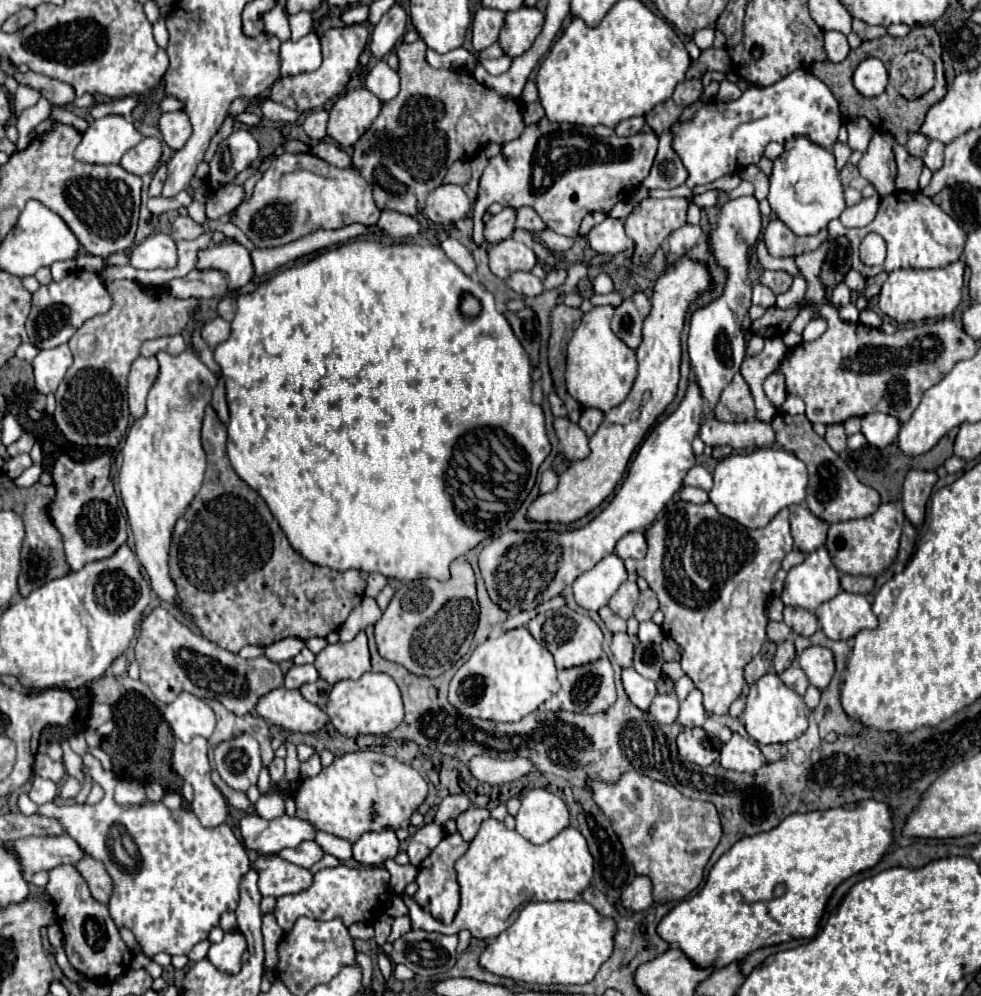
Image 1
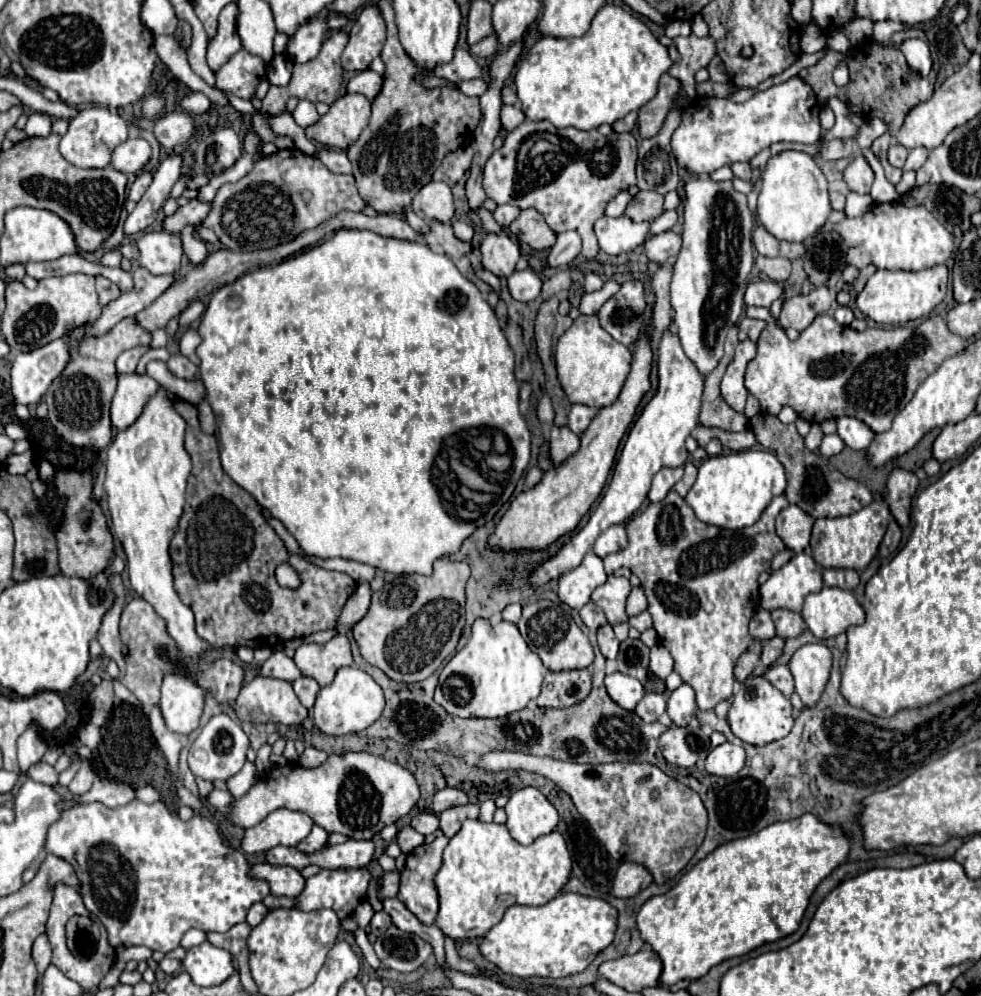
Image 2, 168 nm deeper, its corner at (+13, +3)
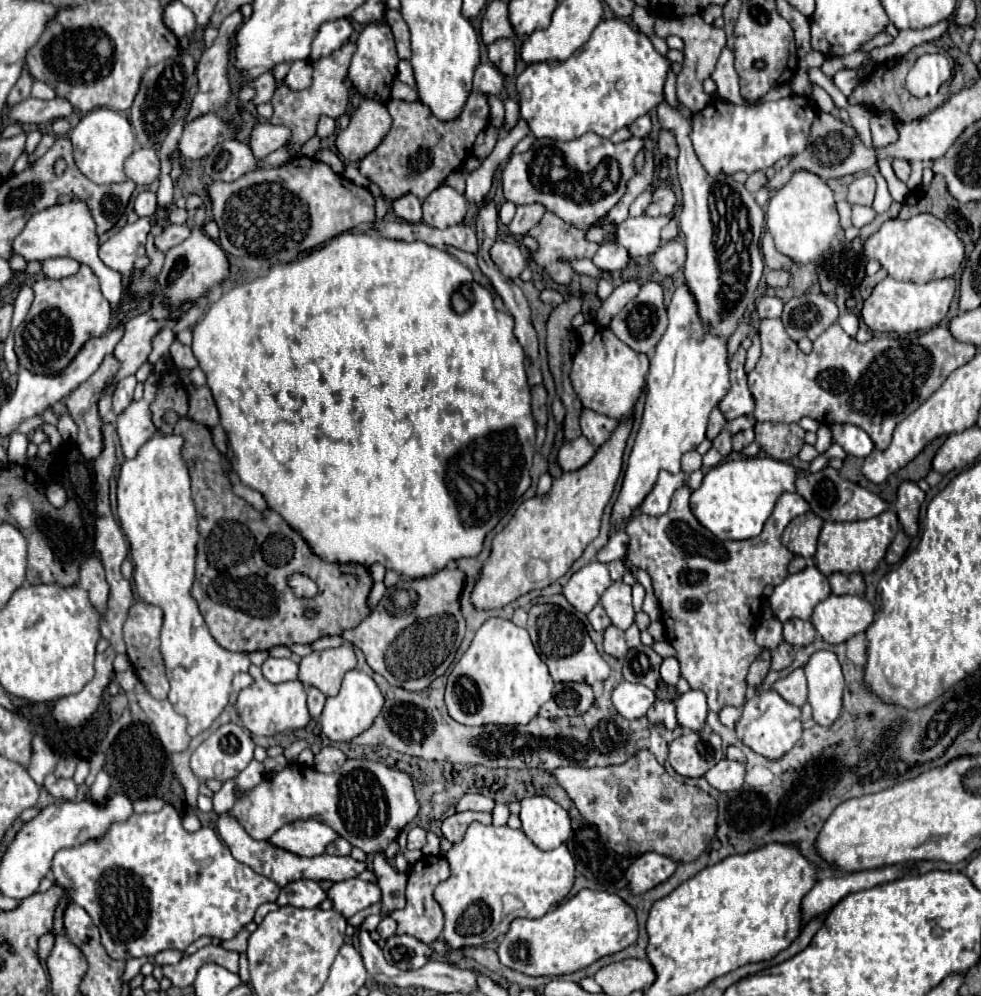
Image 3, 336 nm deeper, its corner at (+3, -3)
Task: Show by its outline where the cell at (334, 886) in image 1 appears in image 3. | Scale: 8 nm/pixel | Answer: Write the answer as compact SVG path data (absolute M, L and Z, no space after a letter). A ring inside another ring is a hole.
M355 877L333 883L331 889L327 891L327 897L333 901L333 909L339 911L345 919L349 919L357 911L377 903L381 899L381 889L375 883L367 883Z

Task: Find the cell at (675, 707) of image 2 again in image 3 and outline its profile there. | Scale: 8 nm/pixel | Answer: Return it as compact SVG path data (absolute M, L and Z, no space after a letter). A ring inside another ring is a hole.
M687 691L675 699L677 705L677 721L681 727L699 731L705 725L707 717L707 699L703 691Z

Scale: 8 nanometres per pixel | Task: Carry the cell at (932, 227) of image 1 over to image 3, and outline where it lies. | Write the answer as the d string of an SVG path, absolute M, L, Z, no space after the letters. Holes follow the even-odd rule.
M921 213L907 221L903 219L885 221L877 233L865 239L863 253L867 255L867 261L871 259L879 261L881 267L887 269L887 273L893 279L913 281L913 283L927 283L931 279L943 279L955 275L965 257L963 241L931 213Z

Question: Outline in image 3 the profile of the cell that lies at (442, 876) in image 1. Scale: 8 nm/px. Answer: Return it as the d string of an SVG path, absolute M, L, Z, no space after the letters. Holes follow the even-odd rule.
M423 855L411 867L409 881L407 881L407 905L405 905L405 909L399 909L399 911L391 913L391 917L397 921L397 933L399 935L405 933L405 935L417 937L419 941L423 941L427 945L431 941L435 941L437 937L441 937L441 931L443 931L443 911L441 911L441 905L435 901L433 891L447 877L449 877L449 863L441 855Z

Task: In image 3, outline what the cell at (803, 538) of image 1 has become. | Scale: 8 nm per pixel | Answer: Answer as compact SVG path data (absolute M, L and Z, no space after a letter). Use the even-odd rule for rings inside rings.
M805 513L794 520L785 528L781 542L795 555L813 557L817 549L817 542L823 521L813 513Z

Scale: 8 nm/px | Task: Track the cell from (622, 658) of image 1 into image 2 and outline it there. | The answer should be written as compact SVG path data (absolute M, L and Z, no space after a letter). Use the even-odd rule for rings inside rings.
M603 625L599 627L597 631L597 643L599 643L599 649L601 653L607 657L607 659L615 659L617 657L617 651L619 651L619 641L613 633L613 629L609 625Z

